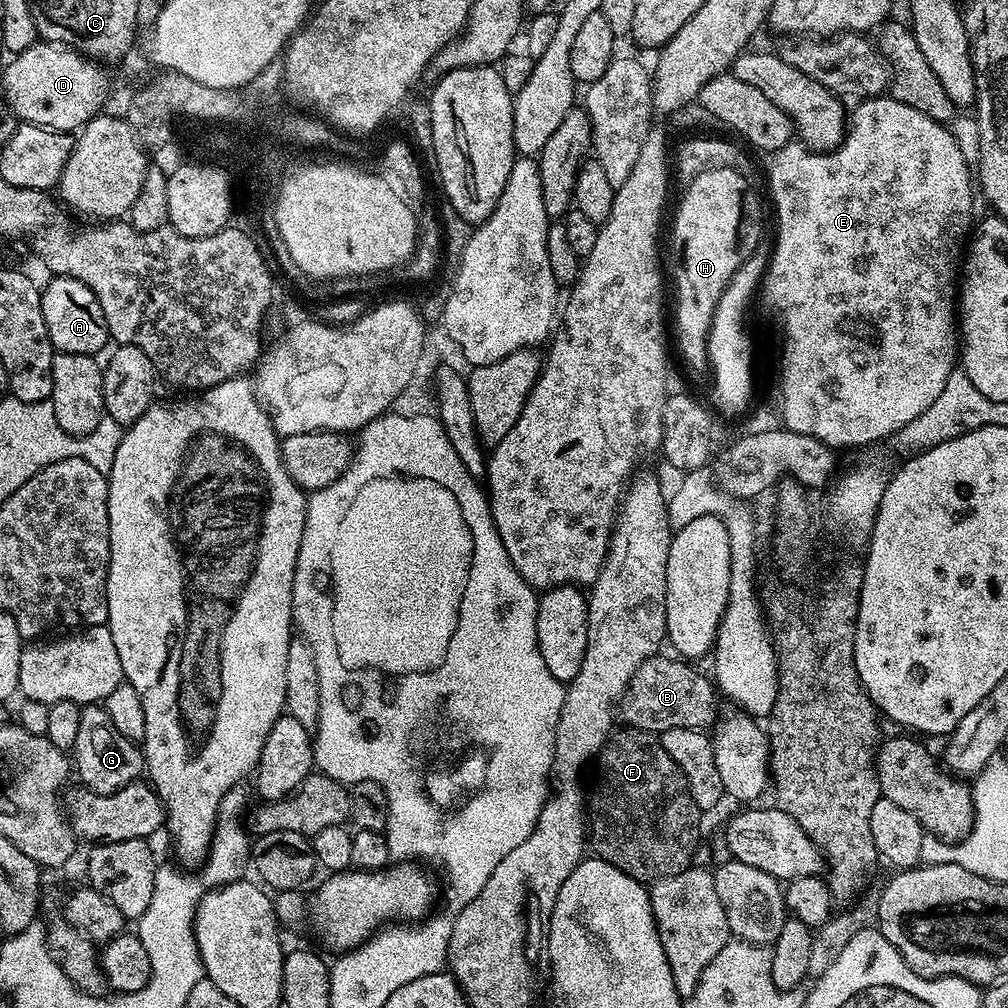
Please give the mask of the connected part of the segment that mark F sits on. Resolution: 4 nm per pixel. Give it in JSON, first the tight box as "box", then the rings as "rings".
{"box":[586,726,702,882],"rings":[[[620,726],[608,737],[606,745],[608,746],[608,752],[604,752],[604,761],[599,764],[600,776],[598,777],[598,782],[591,785],[590,799],[586,804],[586,832],[590,837],[591,851],[593,848],[593,850],[596,851],[593,853],[595,853],[599,859],[610,862],[614,866],[618,866],[618,870],[630,874],[630,878],[634,878],[641,882],[655,882],[693,867],[694,860],[692,860],[692,855],[695,854],[696,847],[700,844],[700,816],[702,816],[702,810],[694,802],[694,798],[688,789],[686,778],[678,766],[678,762],[674,762],[674,758],[670,758],[670,754],[666,754],[666,750],[662,746],[659,735],[654,732],[643,732],[637,728]]]}

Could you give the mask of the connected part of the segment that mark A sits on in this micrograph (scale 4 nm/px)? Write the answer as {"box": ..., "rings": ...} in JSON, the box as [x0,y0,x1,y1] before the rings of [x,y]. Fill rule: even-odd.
{"box":[40,276,110,356],"rings":[[[52,276],[49,284],[43,285],[40,297],[42,298],[42,318],[46,318],[46,330],[50,334],[50,342],[56,352],[69,352],[70,354],[86,354],[96,356],[104,348],[104,343],[109,343],[110,337],[106,318],[102,314],[102,306],[98,306],[98,298],[94,298],[94,290],[78,278],[69,276]]]}

